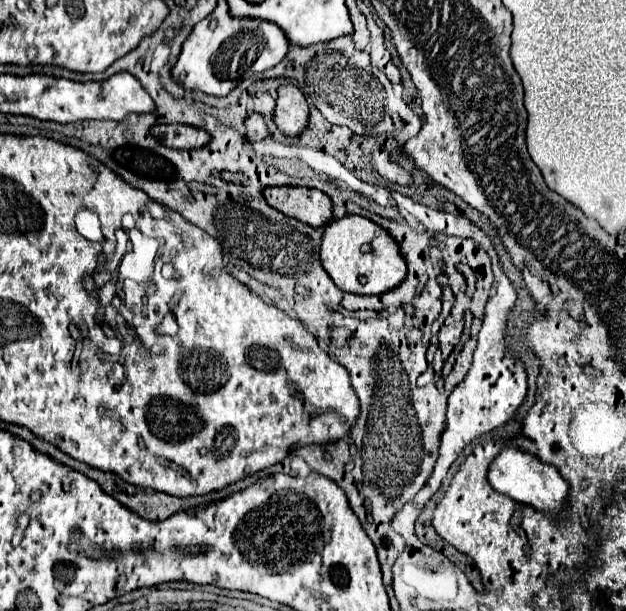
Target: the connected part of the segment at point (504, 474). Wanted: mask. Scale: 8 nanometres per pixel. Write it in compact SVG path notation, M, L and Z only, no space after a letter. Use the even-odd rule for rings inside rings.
M506 445L492 459L492 463L488 467L488 481L496 491L512 497L514 501L532 505L536 509L540 507L540 511L546 511L546 513L558 511L560 503L564 503L564 497L568 493L568 483L562 479L562 475L556 471L556 467L542 463L538 455L532 455L524 449L510 447L510 445Z

